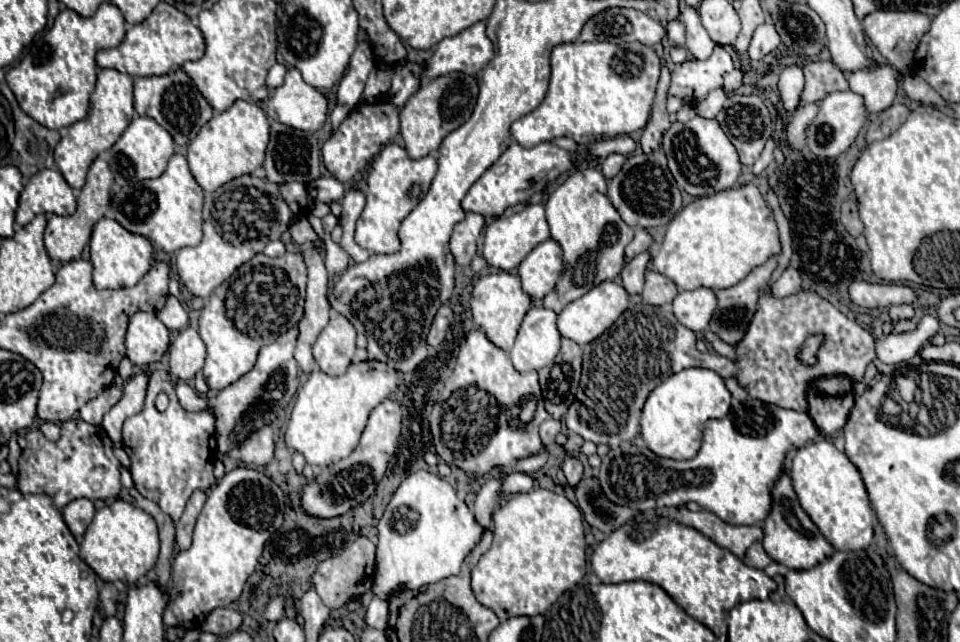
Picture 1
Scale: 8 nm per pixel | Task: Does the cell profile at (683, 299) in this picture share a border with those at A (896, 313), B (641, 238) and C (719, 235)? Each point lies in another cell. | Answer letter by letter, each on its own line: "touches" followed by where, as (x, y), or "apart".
A: apart
B: apart
C: touches (697, 287)

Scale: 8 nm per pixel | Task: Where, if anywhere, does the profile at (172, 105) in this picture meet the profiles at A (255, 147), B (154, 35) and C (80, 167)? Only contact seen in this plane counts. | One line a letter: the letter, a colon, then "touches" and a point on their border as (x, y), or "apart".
A: touches (199, 129)
B: touches (157, 75)
C: touches (133, 97)

